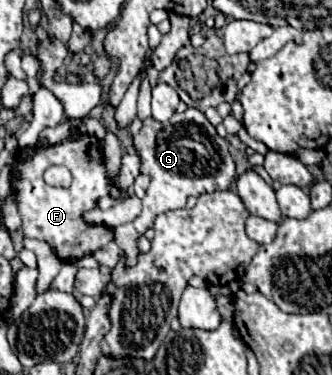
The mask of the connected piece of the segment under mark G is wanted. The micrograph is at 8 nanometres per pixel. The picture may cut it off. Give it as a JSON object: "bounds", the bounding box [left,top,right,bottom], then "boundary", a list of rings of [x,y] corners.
{"bounds":[115,107,235,265],"boundary":[[[189,107],[183,113],[175,113],[167,123],[159,123],[151,117],[145,119],[141,131],[133,137],[133,147],[141,159],[141,173],[149,175],[151,183],[143,197],[141,215],[133,223],[115,229],[115,241],[125,251],[129,265],[133,265],[139,253],[135,243],[137,237],[153,227],[153,219],[159,213],[181,209],[189,197],[197,197],[201,193],[225,191],[235,181],[235,161],[229,155],[229,143],[217,135],[215,127],[199,109]]]}

